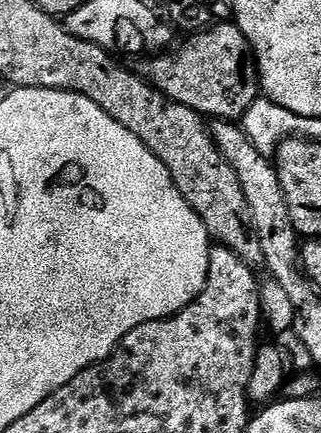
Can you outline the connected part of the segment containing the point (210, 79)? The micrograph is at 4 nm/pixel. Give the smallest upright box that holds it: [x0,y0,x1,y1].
[138,22,260,122]

